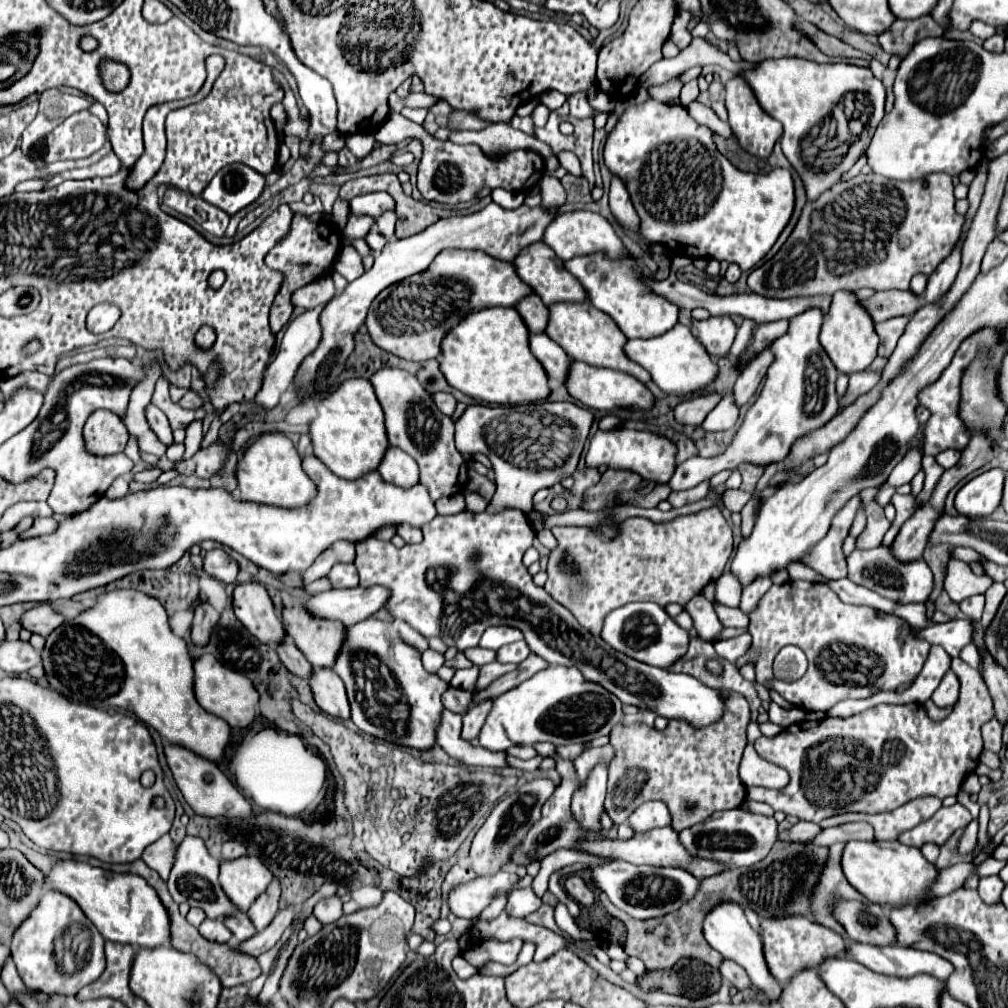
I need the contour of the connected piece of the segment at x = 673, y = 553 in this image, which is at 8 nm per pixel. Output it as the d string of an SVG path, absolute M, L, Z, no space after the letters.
M718 507L658 525L642 517L630 517L622 523L620 535L614 541L602 541L588 527L552 527L552 533L558 545L550 551L548 557L548 581L544 589L560 605L568 607L568 611L572 611L572 615L582 623L582 627L592 631L592 635L600 635L608 611L614 611L624 603L652 601L660 607L666 607L668 603L678 603L684 607L708 583L716 581L722 575L732 555L732 529Z

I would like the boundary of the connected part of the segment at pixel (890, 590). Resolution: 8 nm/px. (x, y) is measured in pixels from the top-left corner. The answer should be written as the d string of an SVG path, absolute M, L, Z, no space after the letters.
M880 545L868 551L854 549L848 555L848 579L896 603L924 603L932 591L932 571L926 565L926 561L916 559L910 563L902 563L892 555L892 549L888 545Z

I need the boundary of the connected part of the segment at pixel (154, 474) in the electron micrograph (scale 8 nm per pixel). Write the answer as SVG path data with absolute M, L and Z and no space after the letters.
M153 467L136 473L133 476L133 479L138 482L151 483L153 481L156 481L162 472L163 471L161 469Z

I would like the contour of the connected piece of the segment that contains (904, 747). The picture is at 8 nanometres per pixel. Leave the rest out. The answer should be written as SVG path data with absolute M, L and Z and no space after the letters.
M954 659L954 673L958 675L960 682L959 697L954 703L954 711L942 721L930 721L926 709L920 703L878 705L846 719L824 717L820 721L794 723L782 729L782 733L778 733L776 737L756 739L754 749L758 751L758 755L786 769L790 773L790 783L780 791L750 787L746 791L746 799L768 803L774 811L796 815L802 821L820 823L826 817L846 811L884 813L924 795L932 795L938 799L956 795L960 783L966 779L966 775L974 773L978 765L978 757L984 747L980 727L994 717L994 709L988 687L976 669L972 669L962 659Z

